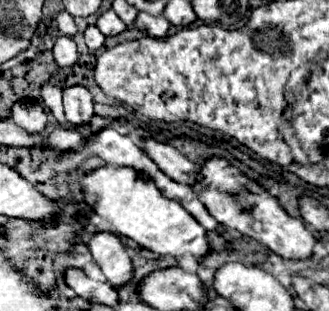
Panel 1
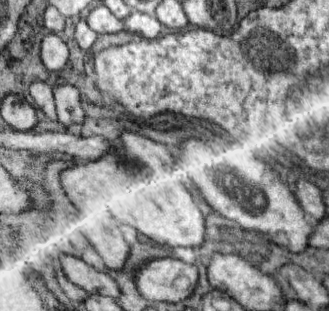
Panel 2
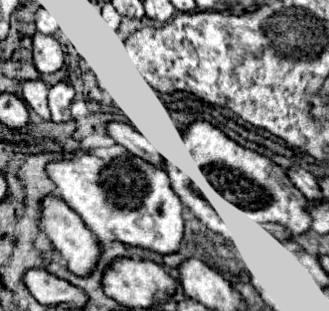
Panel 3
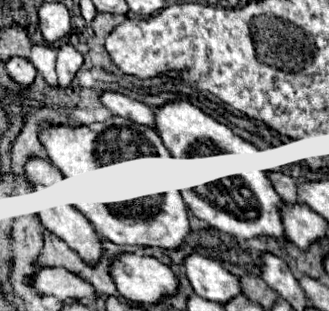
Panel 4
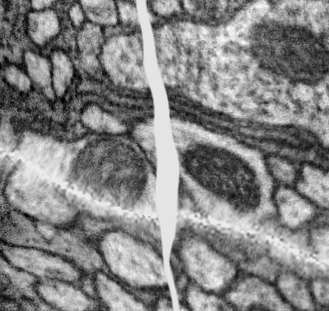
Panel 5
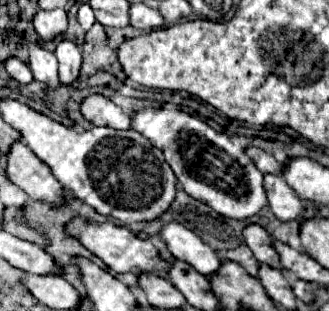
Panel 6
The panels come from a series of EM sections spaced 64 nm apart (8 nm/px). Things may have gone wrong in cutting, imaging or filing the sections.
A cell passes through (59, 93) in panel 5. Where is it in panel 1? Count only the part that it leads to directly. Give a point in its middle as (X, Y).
(78, 104)

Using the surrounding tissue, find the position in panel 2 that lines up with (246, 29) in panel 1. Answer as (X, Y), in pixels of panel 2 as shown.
(237, 37)

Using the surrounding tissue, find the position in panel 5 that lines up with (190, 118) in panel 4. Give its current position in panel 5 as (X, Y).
(193, 135)

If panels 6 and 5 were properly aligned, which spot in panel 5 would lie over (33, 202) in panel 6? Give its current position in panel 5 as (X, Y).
(23, 212)

